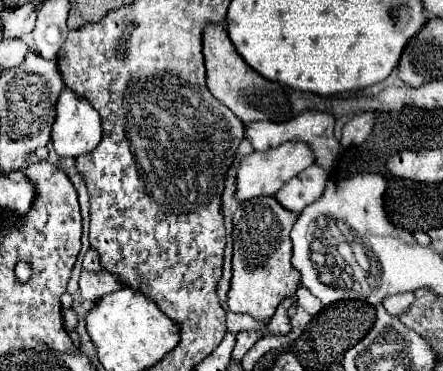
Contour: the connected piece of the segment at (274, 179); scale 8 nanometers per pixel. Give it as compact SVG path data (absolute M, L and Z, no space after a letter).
M284 143L274 149L252 151L240 161L240 167L236 171L236 201L244 203L254 197L274 195L286 181L296 177L312 163L314 163L314 153L310 153L310 147L306 147L304 143Z

